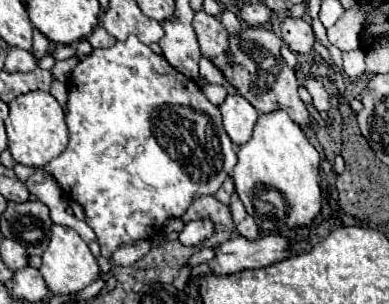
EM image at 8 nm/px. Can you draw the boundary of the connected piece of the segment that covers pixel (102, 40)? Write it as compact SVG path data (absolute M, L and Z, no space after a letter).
M97 25L93 29L93 33L87 37L87 41L93 47L113 47L113 43L117 43L117 39L113 39L113 35L109 35L101 25Z

